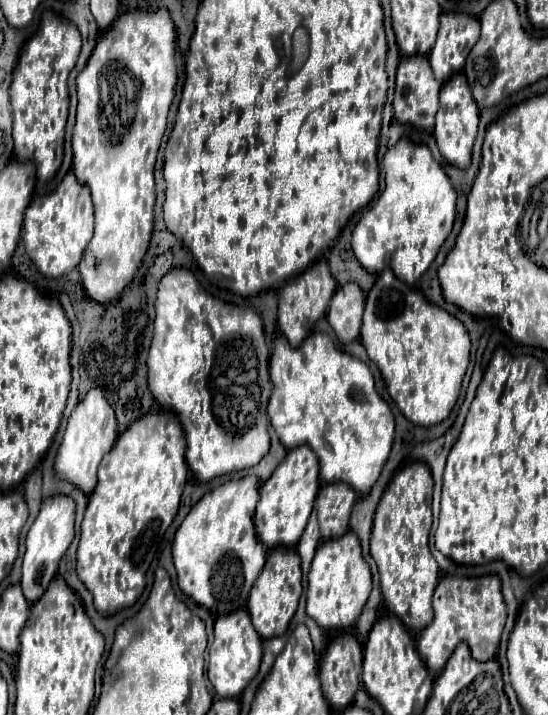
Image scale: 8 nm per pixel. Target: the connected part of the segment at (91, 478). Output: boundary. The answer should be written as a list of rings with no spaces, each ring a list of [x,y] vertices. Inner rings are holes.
[[[90,389],[68,419],[68,427],[54,463],[58,477],[78,485],[86,495],[90,495],[92,489],[96,487],[96,469],[102,457],[114,447],[116,439],[118,439],[118,423],[114,417],[114,409],[106,401],[102,389]]]

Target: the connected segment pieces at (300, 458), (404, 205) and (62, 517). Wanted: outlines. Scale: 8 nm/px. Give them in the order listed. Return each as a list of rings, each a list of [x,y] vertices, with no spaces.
[[[300,445],[288,451],[286,459],[276,467],[272,477],[260,487],[260,501],[254,515],[254,525],[264,547],[296,545],[308,517],[314,509],[318,493],[318,457],[308,445]]]
[[[402,137],[384,155],[386,187],[378,201],[364,211],[352,233],[352,251],[370,273],[380,273],[386,263],[406,285],[414,285],[434,261],[456,217],[456,191],[432,157],[428,145]]]
[[[52,495],[42,501],[40,513],[28,531],[26,553],[22,559],[20,585],[30,603],[38,601],[42,597],[42,593],[46,591],[48,583],[56,577],[58,563],[74,539],[74,515],[76,515],[76,503],[68,495]]]

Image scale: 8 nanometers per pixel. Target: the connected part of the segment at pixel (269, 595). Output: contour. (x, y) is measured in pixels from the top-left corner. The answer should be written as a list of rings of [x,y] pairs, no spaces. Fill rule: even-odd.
[[[292,547],[272,549],[248,599],[248,611],[252,615],[252,623],[262,639],[278,637],[288,629],[288,623],[296,613],[300,595],[302,595],[302,569],[298,553]]]

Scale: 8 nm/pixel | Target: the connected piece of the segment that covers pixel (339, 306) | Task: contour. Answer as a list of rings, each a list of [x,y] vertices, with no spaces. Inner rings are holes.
[[[346,283],[334,293],[328,309],[328,323],[332,325],[342,343],[358,339],[364,303],[366,295],[356,283]]]

